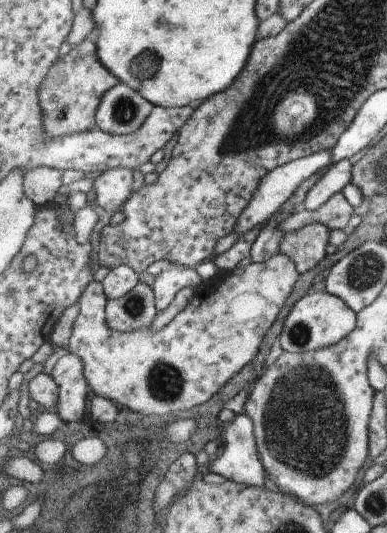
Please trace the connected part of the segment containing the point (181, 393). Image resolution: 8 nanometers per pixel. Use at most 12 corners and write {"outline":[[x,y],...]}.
{"outline":[[279,252],[195,289],[162,329],[108,327],[84,291],[68,352],[146,416],[210,401],[301,276]]}

